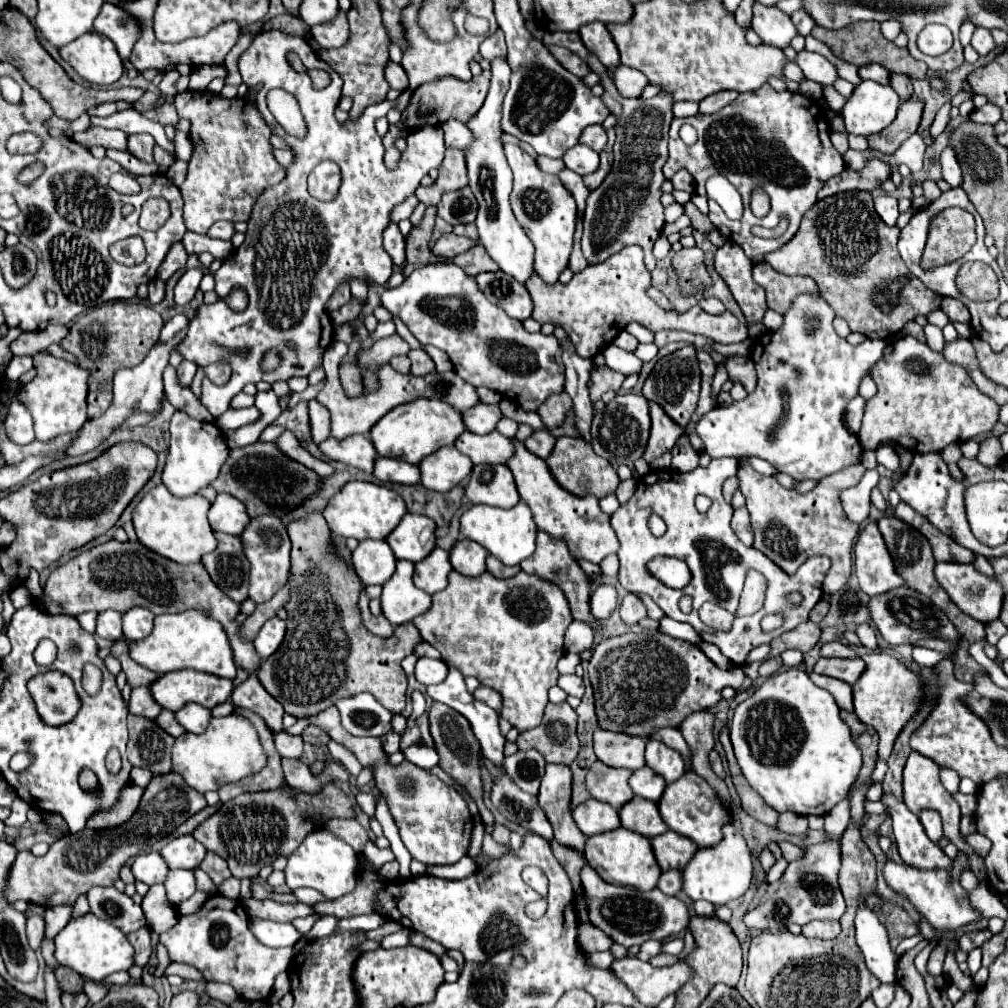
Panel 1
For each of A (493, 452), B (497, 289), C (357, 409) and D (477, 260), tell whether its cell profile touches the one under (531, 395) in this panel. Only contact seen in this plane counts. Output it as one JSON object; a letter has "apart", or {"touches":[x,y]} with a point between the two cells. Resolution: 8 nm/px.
{"A":"apart","B":{"touches":[494,303]},"C":{"touches":[463,379]},"D":{"touches":[462,269]}}

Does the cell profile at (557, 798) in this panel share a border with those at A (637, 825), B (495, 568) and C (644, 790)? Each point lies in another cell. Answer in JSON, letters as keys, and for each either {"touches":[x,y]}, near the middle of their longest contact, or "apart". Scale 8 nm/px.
{"A":"apart","B":"apart","C":"apart"}

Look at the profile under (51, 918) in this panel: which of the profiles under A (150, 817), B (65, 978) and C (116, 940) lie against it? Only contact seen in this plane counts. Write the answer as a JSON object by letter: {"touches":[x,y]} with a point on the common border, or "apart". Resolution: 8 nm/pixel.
{"A":{"touches":[59,903]},"B":"apart","C":{"touches":[62,927]}}

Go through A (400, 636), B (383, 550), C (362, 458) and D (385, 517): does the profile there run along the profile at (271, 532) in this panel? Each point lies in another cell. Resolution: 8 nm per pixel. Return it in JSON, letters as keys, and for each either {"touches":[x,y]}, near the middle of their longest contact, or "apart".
{"A":{"touches":[290,554]},"B":"apart","C":"apart","D":"apart"}

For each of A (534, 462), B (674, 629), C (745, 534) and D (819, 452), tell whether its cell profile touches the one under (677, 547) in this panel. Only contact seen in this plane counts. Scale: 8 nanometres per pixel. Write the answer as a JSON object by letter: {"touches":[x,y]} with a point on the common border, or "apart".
{"A":{"touches":[614,532]},"B":{"touches":[685,623]},"C":{"touches":[735,532]},"D":{"touches":[724,457]}}

